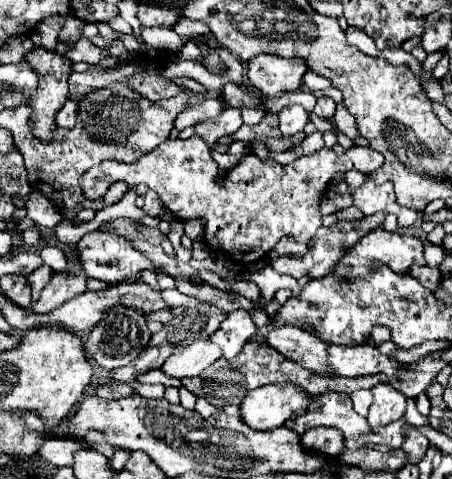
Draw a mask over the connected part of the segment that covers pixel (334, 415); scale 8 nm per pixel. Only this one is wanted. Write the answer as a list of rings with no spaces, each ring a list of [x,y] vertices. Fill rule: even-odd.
[[[325,393],[325,397],[309,395],[309,399],[309,409],[285,423],[295,433],[301,435],[311,427],[337,427],[345,433],[345,437],[361,437],[361,425],[365,425],[365,419],[361,419],[353,411],[353,403],[349,397],[339,393]]]

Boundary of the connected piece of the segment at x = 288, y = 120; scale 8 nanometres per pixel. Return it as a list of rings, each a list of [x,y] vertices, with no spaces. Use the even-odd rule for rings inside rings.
[[[301,105],[285,107],[279,113],[279,129],[281,129],[281,133],[285,137],[291,137],[291,135],[303,131],[303,127],[307,125],[307,121],[309,121],[309,113]]]

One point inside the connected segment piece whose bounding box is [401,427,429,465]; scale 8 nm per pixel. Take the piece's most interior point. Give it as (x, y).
(415, 445)

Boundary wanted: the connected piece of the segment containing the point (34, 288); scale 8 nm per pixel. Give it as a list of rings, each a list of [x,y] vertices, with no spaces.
[[[41,265],[41,267],[39,267],[39,269],[35,269],[31,275],[27,275],[27,279],[29,279],[29,283],[31,283],[31,297],[33,297],[33,301],[37,301],[37,297],[39,297],[39,293],[41,293],[41,289],[49,283],[51,273],[53,273],[53,269],[51,269],[51,267]]]

